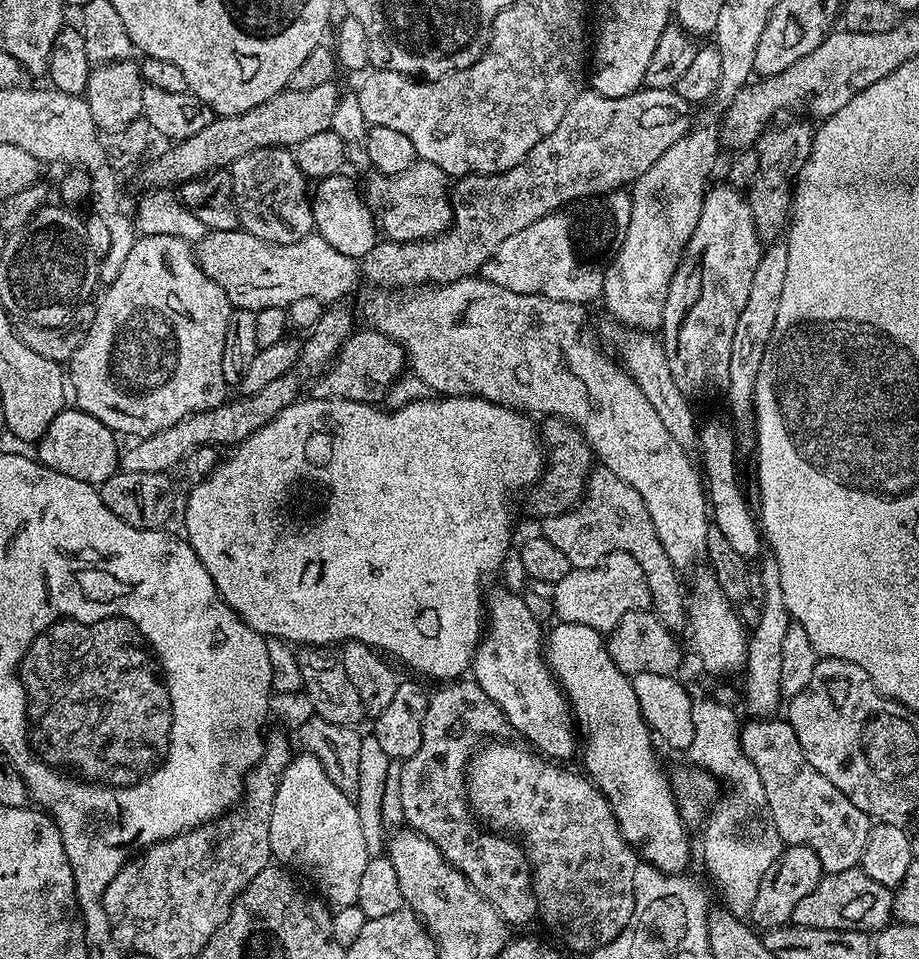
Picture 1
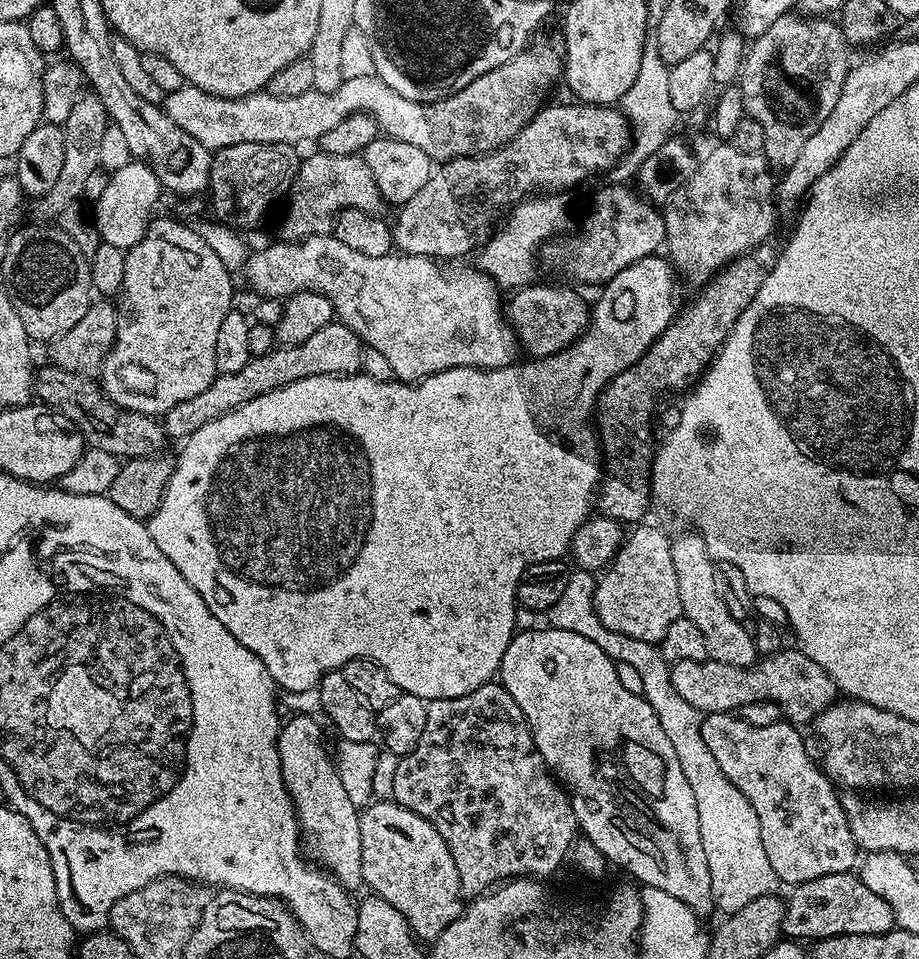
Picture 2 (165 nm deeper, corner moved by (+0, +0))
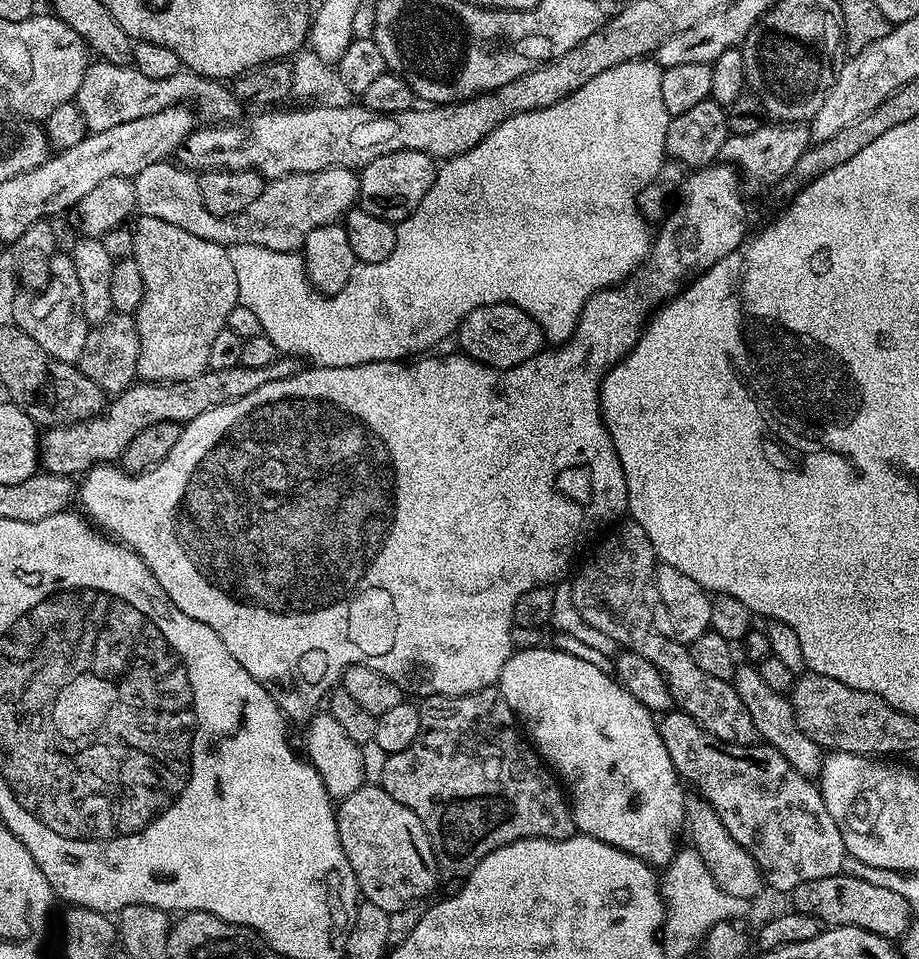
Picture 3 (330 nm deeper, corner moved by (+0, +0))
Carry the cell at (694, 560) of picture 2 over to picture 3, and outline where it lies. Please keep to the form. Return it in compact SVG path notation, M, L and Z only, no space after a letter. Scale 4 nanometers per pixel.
M741 663L737 667L736 673L732 675L730 681L732 689L742 698L742 706L746 706L746 711L750 713L750 718L754 718L754 726L758 730L760 740L769 744L771 748L776 748L794 766L794 770L801 772L803 776L816 778L820 775L822 763L822 749L807 736L802 734L798 722L792 713L791 699L783 692L775 692L770 685L762 678L762 674L756 666Z

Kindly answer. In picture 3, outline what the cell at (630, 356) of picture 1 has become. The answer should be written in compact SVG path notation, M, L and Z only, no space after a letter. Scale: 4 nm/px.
M487 304L470 310L460 322L459 351L479 364L488 364L492 368L513 368L545 347L544 331L526 314L513 304Z

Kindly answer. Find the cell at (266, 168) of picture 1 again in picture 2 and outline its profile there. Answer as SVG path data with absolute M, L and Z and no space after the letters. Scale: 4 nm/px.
M242 142L238 146L226 146L212 157L212 173L208 175L207 191L212 192L212 208L215 219L227 222L237 230L252 228L272 208L275 200L283 201L288 195L296 171L300 168L301 157L296 156L297 149L291 144L259 144Z

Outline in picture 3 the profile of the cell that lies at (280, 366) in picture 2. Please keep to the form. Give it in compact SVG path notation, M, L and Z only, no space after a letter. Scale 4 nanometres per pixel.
M278 358L268 366L247 368L239 364L230 370L206 370L189 380L169 384L137 382L125 392L119 393L113 399L116 401L113 404L111 401L97 416L91 416L82 422L49 427L40 441L40 464L45 472L75 477L87 472L89 468L95 468L97 464L119 461L130 438L134 438L134 434L141 430L146 430L146 426L154 426L154 422L174 422L183 426L198 418L198 414L206 414L206 410L214 406L246 398L246 394L254 394L258 386L266 386L270 382L291 376L297 368L295 359Z

